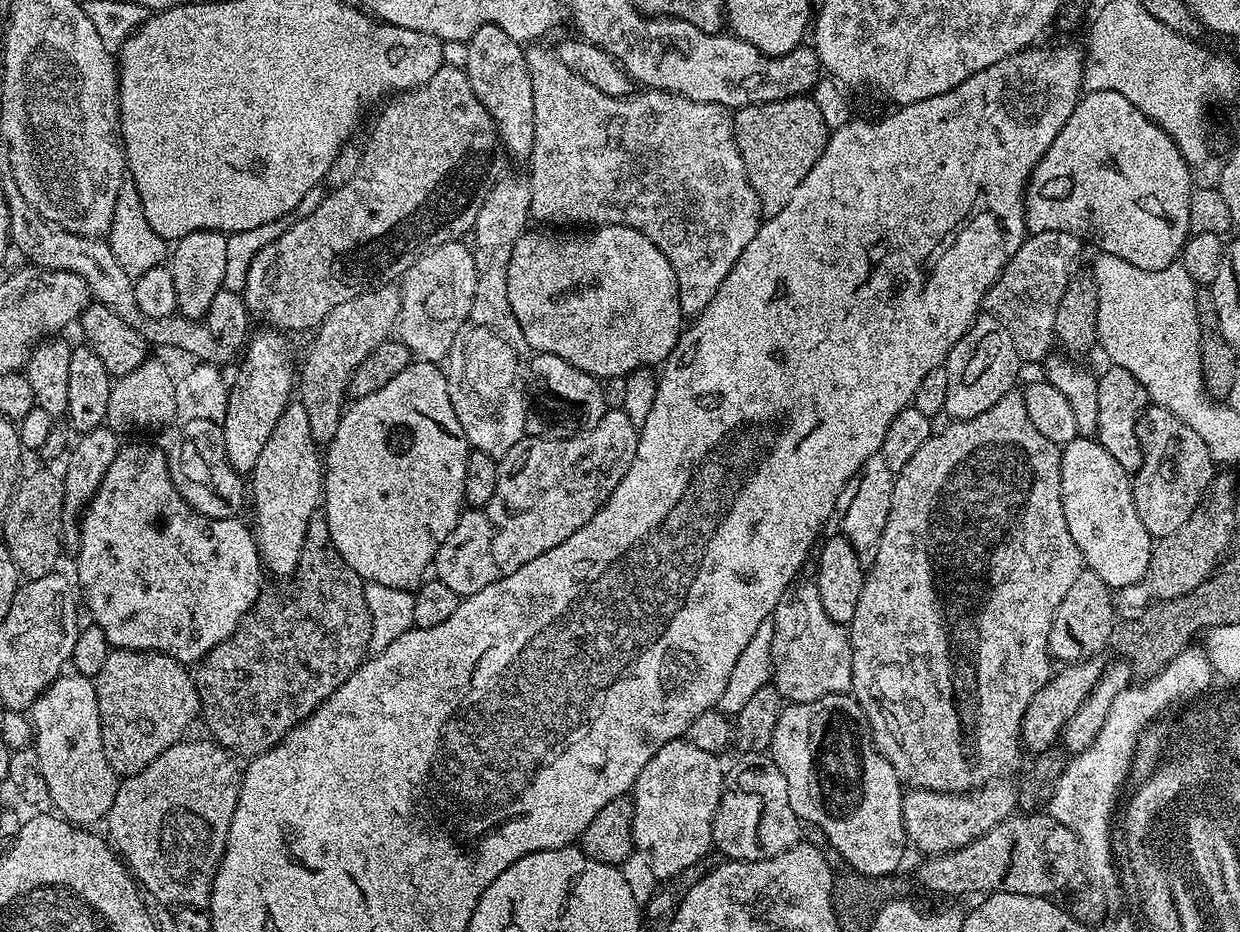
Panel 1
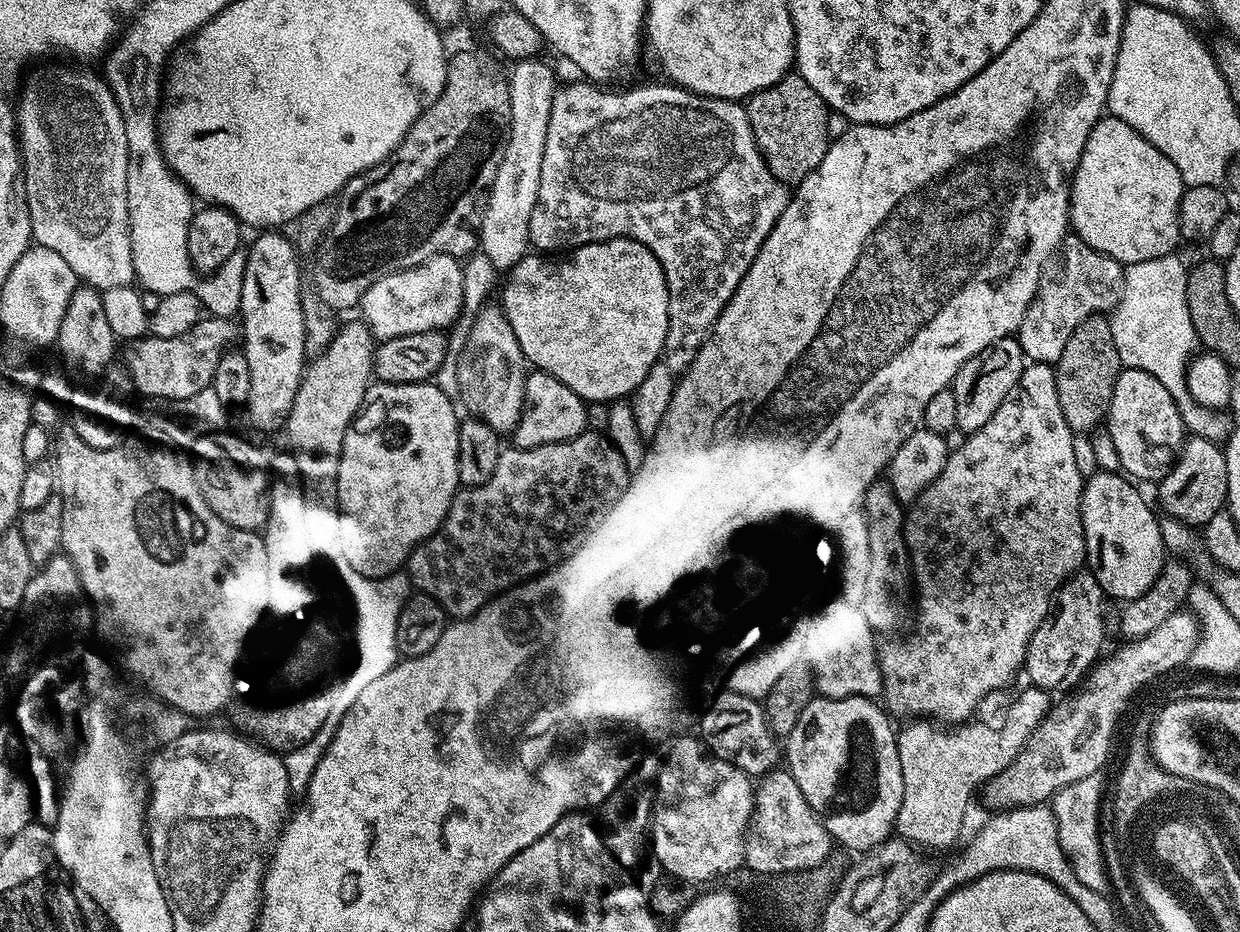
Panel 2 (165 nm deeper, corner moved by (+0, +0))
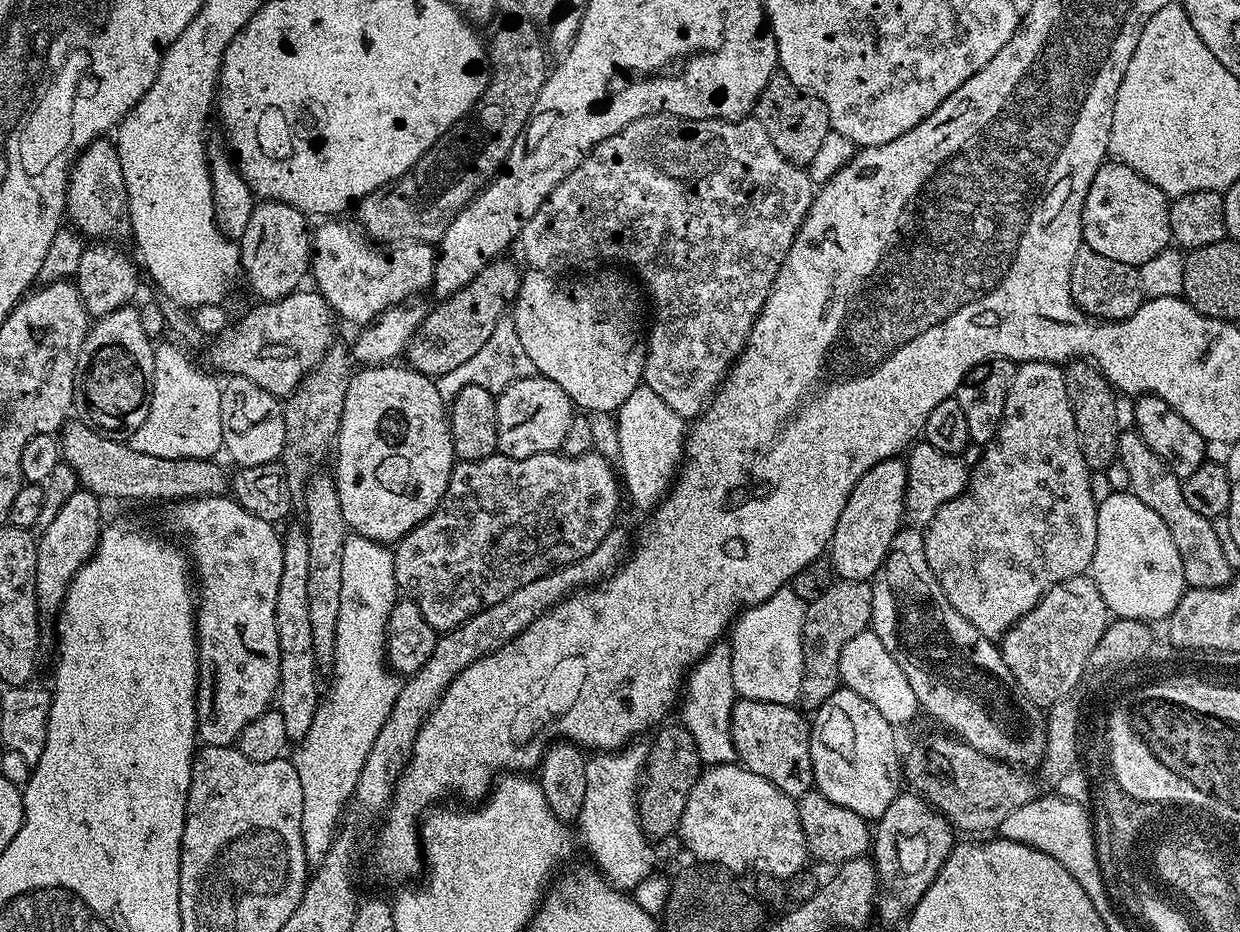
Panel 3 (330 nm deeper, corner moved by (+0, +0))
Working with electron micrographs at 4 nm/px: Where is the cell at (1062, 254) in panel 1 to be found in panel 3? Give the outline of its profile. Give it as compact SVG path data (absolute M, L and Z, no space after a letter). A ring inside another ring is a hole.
M1087 246L1076 251L1070 274L1072 303L1078 305L1087 316L1098 320L1129 320L1144 303L1146 297L1140 281L1140 270L1135 264L1114 262L1114 258L1105 258Z

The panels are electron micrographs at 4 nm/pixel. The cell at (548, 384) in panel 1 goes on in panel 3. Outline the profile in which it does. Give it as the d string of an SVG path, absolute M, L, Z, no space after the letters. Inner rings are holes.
M542 375L522 378L506 386L496 396L498 410L498 452L510 458L530 458L534 454L560 452L566 430L574 415L572 400L558 386Z

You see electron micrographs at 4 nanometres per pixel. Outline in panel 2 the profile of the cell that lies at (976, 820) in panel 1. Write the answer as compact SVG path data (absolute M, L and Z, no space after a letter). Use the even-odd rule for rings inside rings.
M1191 611L1170 614L1158 630L1140 640L1125 643L1112 657L1095 665L1086 683L1075 693L1069 704L1053 707L1048 717L1036 727L1028 745L993 780L983 785L982 796L992 810L1003 810L1051 801L1057 792L1101 771L1112 752L1116 723L1120 715L1133 703L1129 697L1133 689L1174 664L1189 662L1192 651L1200 640L1201 623ZM1088 684L1088 685L1087 685ZM1085 687L1085 688L1084 688ZM1084 688L1084 689L1083 689ZM1081 691L1081 692L1080 692ZM1080 692L1080 693L1079 693Z

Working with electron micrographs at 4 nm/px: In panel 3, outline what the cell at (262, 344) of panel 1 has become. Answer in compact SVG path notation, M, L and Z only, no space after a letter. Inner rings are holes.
M260 200L250 214L246 234L239 240L240 266L243 279L248 279L252 292L264 302L281 300L301 287L300 279L310 272L312 241L309 217L294 206L277 200Z

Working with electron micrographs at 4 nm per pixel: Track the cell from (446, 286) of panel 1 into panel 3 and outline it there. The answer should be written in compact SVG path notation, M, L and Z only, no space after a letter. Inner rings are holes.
M329 219L321 223L324 225L317 232L315 229L311 237L310 276L316 279L315 291L324 295L341 321L371 325L387 308L419 297L416 295L431 285L436 265L433 245L409 240L395 246L377 246L355 223L343 224L340 220L343 219Z

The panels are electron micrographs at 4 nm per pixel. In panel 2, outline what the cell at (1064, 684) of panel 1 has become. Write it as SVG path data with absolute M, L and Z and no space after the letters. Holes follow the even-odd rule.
M1028 686L1025 692L1016 696L1016 701L1004 712L1000 725L995 728L992 724L976 724L965 722L959 726L941 726L936 722L908 722L896 734L898 746L898 762L902 762L902 806L898 810L898 818L894 829L899 839L907 840L917 849L929 848L932 852L940 852L948 848L960 836L964 828L964 815L968 812L968 803L972 795L977 795L978 789L993 780L1014 758L1018 758L1020 751L1028 745L1028 739L1034 730L1054 707L1053 697L1044 689Z

